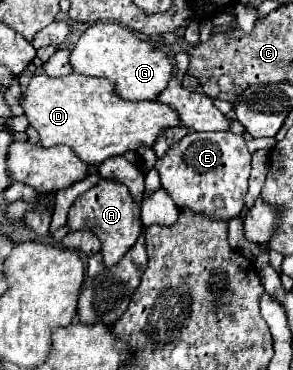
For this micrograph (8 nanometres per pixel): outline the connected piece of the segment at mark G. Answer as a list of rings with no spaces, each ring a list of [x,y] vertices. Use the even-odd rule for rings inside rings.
[[[107,22],[91,24],[81,34],[71,52],[71,66],[77,74],[115,82],[117,94],[127,100],[155,100],[167,88],[167,82],[173,76],[171,58],[163,50],[151,46],[151,42],[141,40],[133,30]]]

